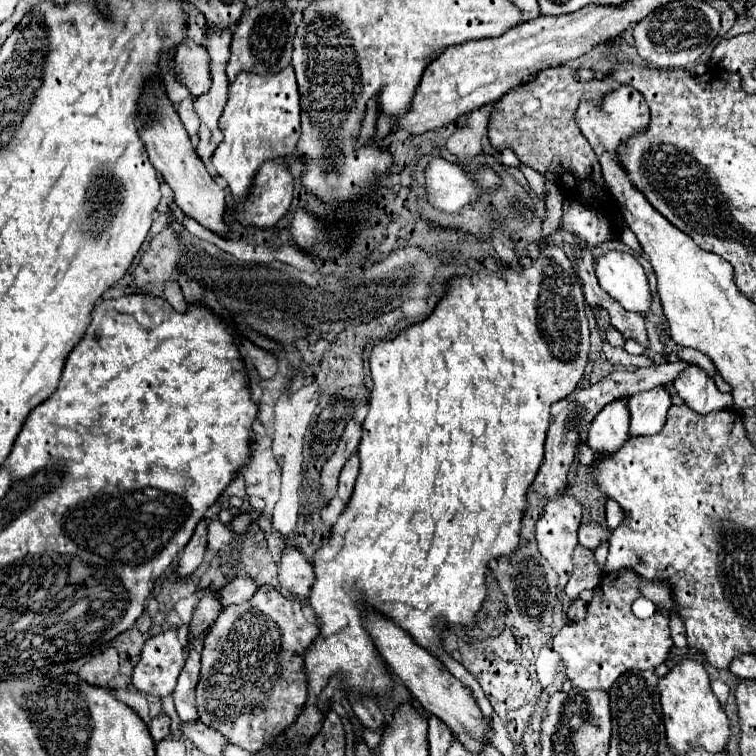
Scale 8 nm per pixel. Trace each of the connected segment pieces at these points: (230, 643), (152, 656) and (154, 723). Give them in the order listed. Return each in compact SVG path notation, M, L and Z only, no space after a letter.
M261 585L261 589L243 605L227 605L225 619L217 619L205 637L201 651L201 679L197 685L199 697L199 721L211 725L219 733L227 735L233 745L239 745L251 753L259 753L283 733L303 711L307 701L307 681L303 673L303 653L319 635L319 627L307 623L299 601L283 597L275 587Z
M169 627L145 641L141 659L133 671L133 685L139 691L165 697L173 693L183 665L185 657L177 627Z
M159 713L157 717L151 719L151 725L149 725L149 731L151 731L151 737L155 741L161 741L165 737L169 737L169 725L171 725L171 717L167 713Z

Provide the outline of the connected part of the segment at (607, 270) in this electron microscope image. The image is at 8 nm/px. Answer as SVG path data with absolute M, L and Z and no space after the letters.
M611 249L595 259L595 273L599 285L627 311L649 313L651 293L647 275L633 255Z

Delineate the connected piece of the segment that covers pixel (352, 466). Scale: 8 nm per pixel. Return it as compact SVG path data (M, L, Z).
M351 455L345 467L341 469L341 477L339 477L339 497L343 503L349 503L349 497L353 495L357 473L359 473L359 459L357 455Z

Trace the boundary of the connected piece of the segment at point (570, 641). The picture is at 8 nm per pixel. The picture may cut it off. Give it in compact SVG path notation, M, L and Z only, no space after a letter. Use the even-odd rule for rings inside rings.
M623 567L605 573L593 589L593 599L587 603L585 619L567 623L553 637L551 649L559 653L565 675L573 687L607 691L621 673L629 669L653 669L665 661L669 649L673 647L667 615L655 611L649 619L637 619L631 611L631 605L641 597L641 585L645 583L649 583L649 579L641 577L633 569Z

